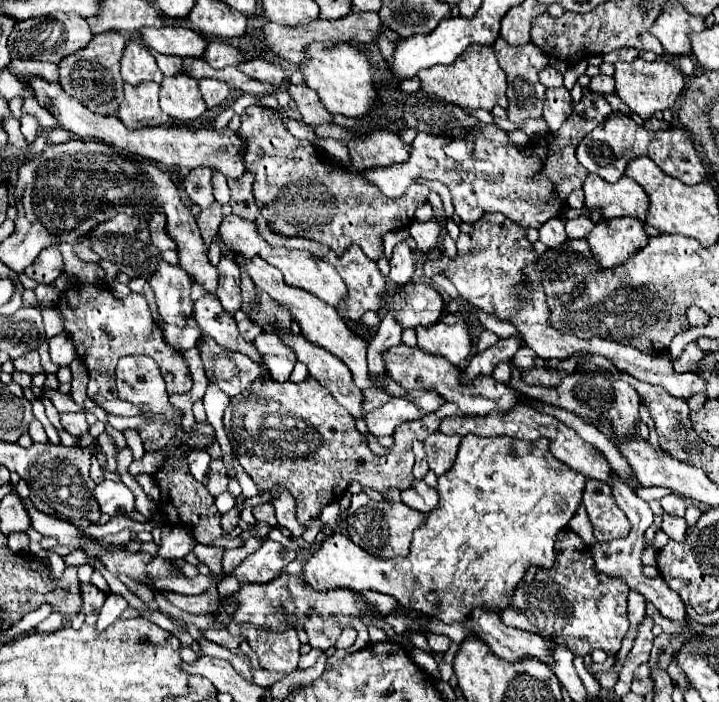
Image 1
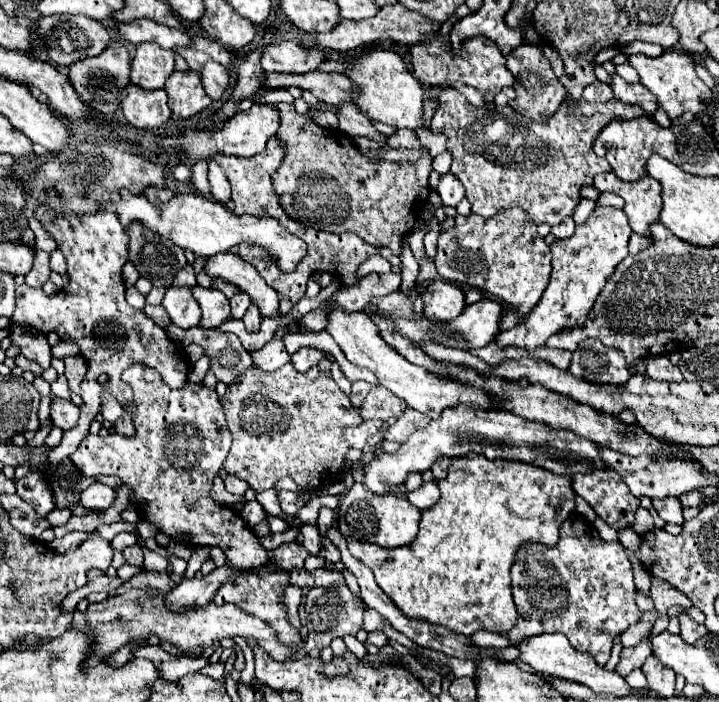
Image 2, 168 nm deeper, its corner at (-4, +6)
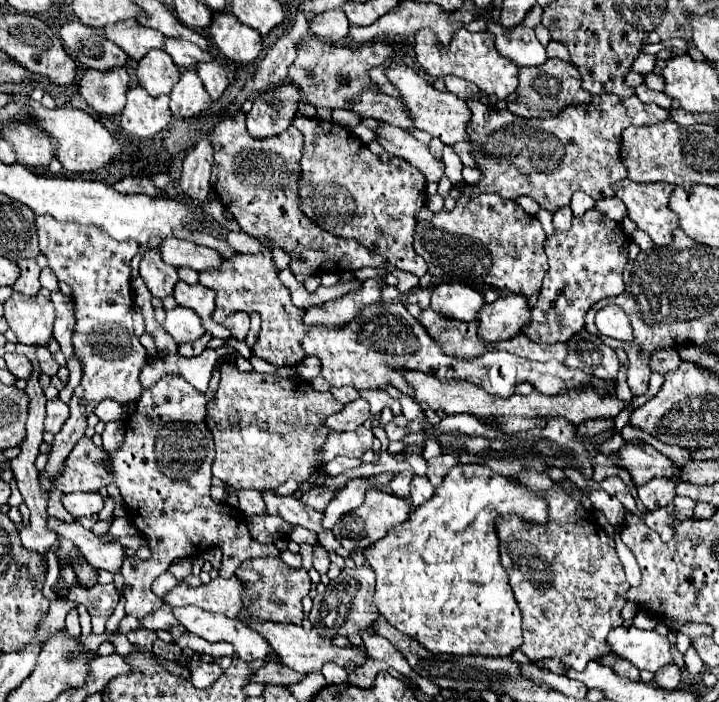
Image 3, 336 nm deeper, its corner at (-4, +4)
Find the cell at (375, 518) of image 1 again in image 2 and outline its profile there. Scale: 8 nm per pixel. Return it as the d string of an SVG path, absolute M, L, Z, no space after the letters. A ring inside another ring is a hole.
M355 483L339 503L337 511L337 529L343 537L377 543L381 547L403 547L411 543L417 537L421 511L417 507L411 507L411 503L401 495L375 495L369 489L365 489L363 483Z

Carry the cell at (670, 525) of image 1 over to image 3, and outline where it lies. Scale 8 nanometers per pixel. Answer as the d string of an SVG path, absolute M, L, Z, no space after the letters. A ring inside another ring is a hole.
M665 477L651 479L647 485L639 487L639 499L649 511L665 507L675 499L675 481Z

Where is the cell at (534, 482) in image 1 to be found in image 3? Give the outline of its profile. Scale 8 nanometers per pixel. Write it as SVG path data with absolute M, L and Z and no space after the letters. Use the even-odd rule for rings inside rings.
M458 464L453 467L427 505L413 511L411 521L403 529L391 529L383 541L363 549L363 555L377 575L375 605L379 613L401 633L417 639L433 653L453 655L511 655L523 643L521 611L507 585L507 573L499 559L497 517L517 515L527 523L545 525L547 501L545 497L527 491L525 485L503 477L479 464Z

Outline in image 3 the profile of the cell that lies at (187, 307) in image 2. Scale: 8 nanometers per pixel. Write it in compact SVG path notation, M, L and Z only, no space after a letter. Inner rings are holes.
M181 305L175 307L173 311L167 311L165 331L175 339L177 345L195 341L205 333L197 313L193 313L189 307L181 307Z

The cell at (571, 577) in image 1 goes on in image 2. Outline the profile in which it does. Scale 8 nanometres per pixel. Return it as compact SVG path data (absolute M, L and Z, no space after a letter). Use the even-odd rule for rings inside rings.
M579 513L561 523L559 537L561 539L555 547L547 547L543 543L523 543L515 553L515 561L511 567L511 589L519 619L517 627L509 633L509 641L511 645L519 645L523 639L535 635L561 633L571 641L575 649L589 653L599 665L605 665L611 657L613 637L641 619L641 611L635 605L637 589L633 583L631 563L619 541L603 541L597 529L581 519Z

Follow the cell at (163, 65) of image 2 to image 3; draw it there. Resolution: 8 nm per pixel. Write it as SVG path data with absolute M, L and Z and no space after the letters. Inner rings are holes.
M151 49L139 63L137 63L137 79L139 85L151 95L169 95L173 85L179 81L179 67L173 63L167 51Z

